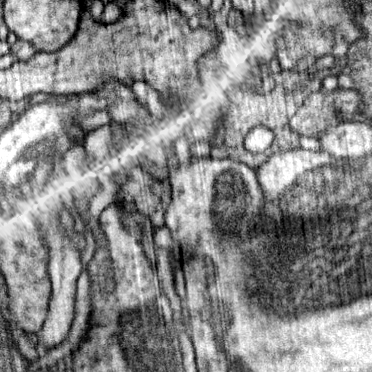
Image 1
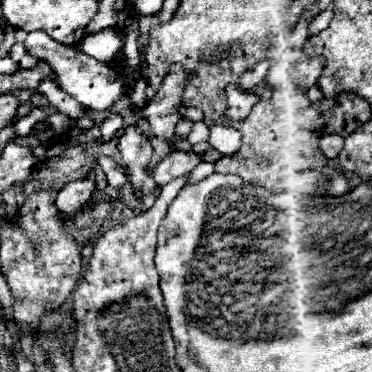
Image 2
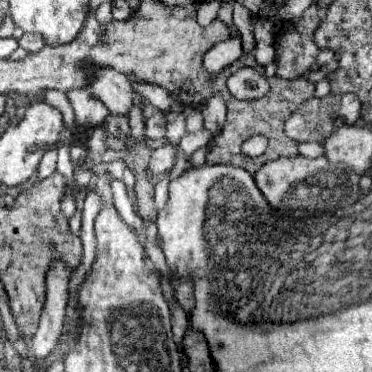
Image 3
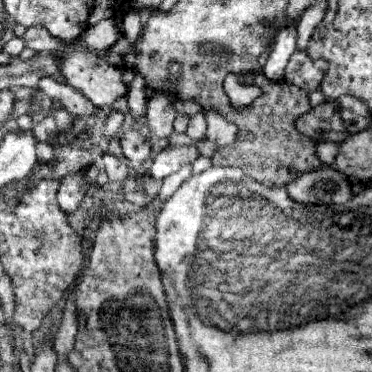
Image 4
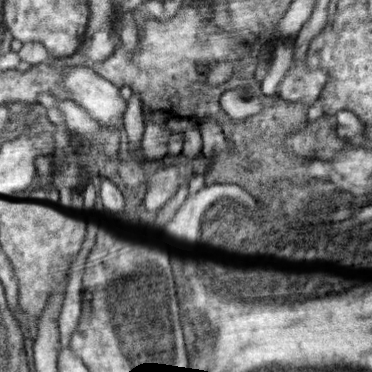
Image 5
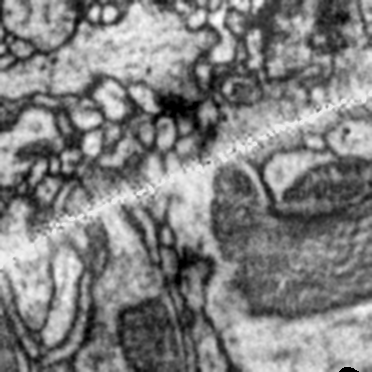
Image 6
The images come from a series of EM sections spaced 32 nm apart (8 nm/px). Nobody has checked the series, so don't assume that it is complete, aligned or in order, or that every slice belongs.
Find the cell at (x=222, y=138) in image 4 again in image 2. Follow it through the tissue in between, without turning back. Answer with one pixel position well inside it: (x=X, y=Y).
(x=224, y=140)

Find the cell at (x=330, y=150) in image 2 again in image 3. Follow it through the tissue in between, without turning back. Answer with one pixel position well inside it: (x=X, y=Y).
(x=310, y=150)

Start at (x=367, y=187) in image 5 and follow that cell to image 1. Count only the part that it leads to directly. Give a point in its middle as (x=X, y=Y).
(x=350, y=140)

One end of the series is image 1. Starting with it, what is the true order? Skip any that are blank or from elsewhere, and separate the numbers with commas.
1, 6, 3, 5, 4, 2

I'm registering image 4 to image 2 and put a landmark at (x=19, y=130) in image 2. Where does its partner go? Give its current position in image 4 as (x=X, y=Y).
(x=19, y=124)

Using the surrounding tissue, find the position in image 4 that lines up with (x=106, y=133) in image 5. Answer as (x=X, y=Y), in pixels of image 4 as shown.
(x=109, y=117)

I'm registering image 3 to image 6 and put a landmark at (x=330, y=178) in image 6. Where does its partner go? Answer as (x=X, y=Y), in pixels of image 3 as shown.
(x=322, y=183)

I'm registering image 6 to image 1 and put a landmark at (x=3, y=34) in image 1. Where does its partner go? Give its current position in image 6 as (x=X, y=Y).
(x=0, y=35)

